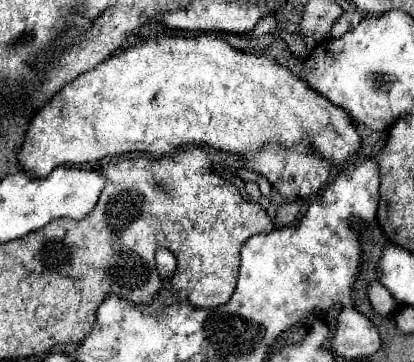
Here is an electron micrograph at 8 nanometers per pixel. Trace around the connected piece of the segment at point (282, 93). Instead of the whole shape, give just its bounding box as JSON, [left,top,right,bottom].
[18,34,360,178]

